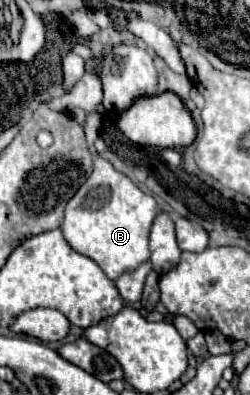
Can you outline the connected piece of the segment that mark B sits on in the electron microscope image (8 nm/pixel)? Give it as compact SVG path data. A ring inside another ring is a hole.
M97 151L93 157L95 169L69 199L61 231L77 253L93 259L109 279L117 279L121 273L137 269L149 259L149 231L159 209L153 195L143 193L127 175L119 173L109 161L101 159Z

